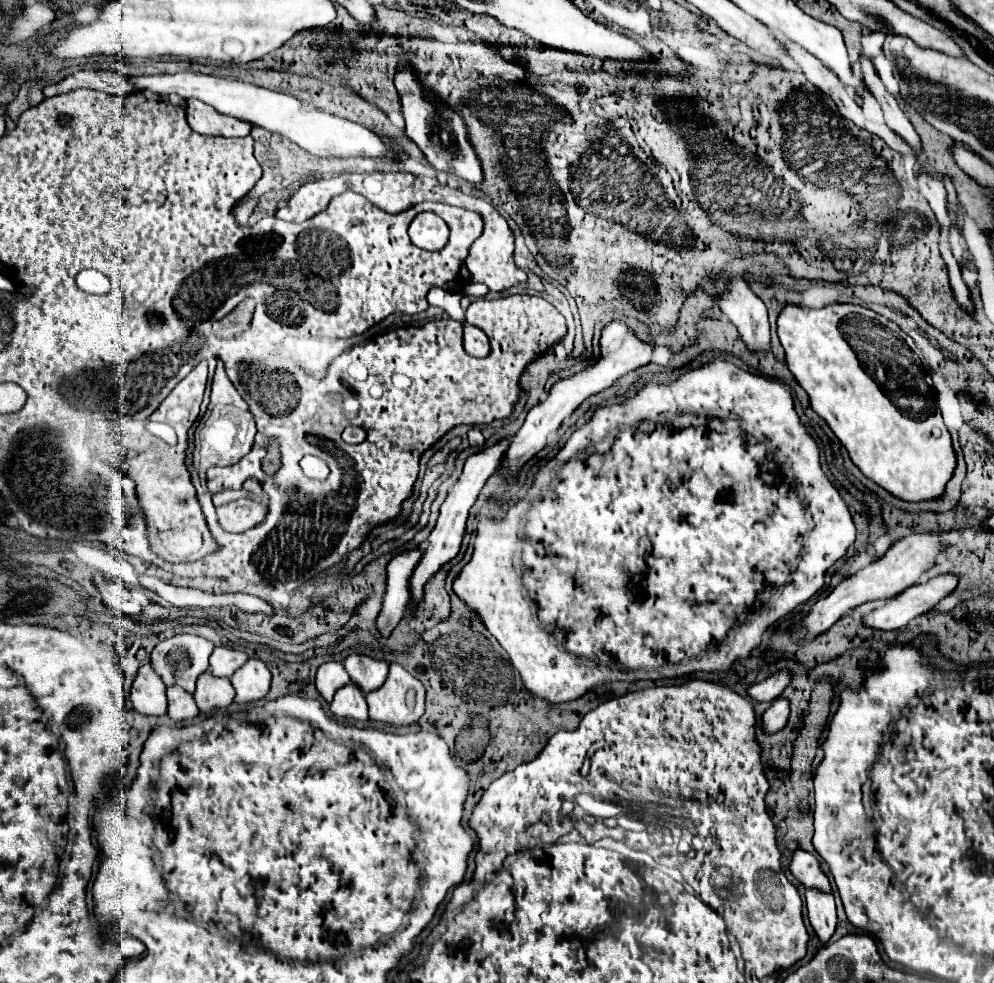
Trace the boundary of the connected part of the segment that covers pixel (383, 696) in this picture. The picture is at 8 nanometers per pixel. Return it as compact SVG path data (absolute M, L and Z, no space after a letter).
M391 664L385 684L365 696L369 718L379 724L405 728L425 714L425 688L399 664Z

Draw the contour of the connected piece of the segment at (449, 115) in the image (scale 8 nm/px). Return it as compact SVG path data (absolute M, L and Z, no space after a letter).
M401 60L397 64L395 72L395 86L401 94L401 106L403 106L403 116L405 116L405 134L411 142L419 146L423 152L425 160L443 172L455 174L471 184L481 184L485 180L481 160L469 140L469 130L463 120L463 116L451 108L437 92L421 84L417 68L409 60Z

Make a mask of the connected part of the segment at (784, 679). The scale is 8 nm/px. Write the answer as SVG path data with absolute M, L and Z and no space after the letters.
M781 670L779 674L773 674L771 678L749 686L749 698L753 702L773 702L781 696L781 692L785 690L785 686L791 682L791 676L787 670Z

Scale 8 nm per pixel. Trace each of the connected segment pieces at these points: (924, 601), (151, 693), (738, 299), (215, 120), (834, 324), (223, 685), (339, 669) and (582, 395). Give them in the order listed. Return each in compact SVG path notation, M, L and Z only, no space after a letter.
M951 574L935 576L927 584L911 586L897 596L889 598L881 608L871 610L863 618L863 626L877 630L895 630L907 626L913 618L925 614L941 598L945 598L957 586L957 578Z
M149 664L141 666L131 688L133 710L143 716L157 716L157 718L163 716L167 712L165 690L167 688L159 680L159 676L151 672L151 666Z
M733 276L727 282L727 292L721 296L719 308L737 326L749 352L771 350L767 308L739 276Z
M187 100L187 122L199 134L207 136L247 136L251 124L241 122L233 116L225 116L199 100Z
M829 304L819 310L785 306L777 320L777 334L785 348L787 366L809 394L811 408L829 424L863 476L905 502L943 498L955 474L957 456L937 408L937 394L925 356L899 324L861 304Z
M207 670L205 676L199 676L197 680L197 690L193 694L199 712L207 714L207 712L225 712L227 706L233 702L235 690L231 688L229 680L223 678L213 678L211 672Z
M327 662L317 670L315 688L323 696L325 702L331 702L335 692L349 682L349 676L341 662Z
M611 322L611 324L603 330L601 350L603 350L603 358L601 358L601 360L597 360L593 366L585 368L583 372L575 374L573 378L559 380L559 382L551 388L549 396L547 396L541 404L537 404L535 408L529 410L529 414L527 414L523 426L521 426L519 432L511 438L511 444L509 444L509 448L507 448L507 452L505 452L505 458L503 458L501 466L497 468L497 474L503 478L505 488L515 486L521 468L547 444L547 438L551 436L551 432L555 432L555 430L559 428L559 424L561 424L567 416L571 416L571 412L573 412L583 400L587 400L589 396L593 396L593 394L597 394L597 392L609 388L615 380L619 380L619 378L625 376L627 372L645 366L647 360L651 360L651 352L653 352L653 348L651 348L649 344L637 340L637 338L633 336L633 332L631 332L625 324L621 324L621 322Z

